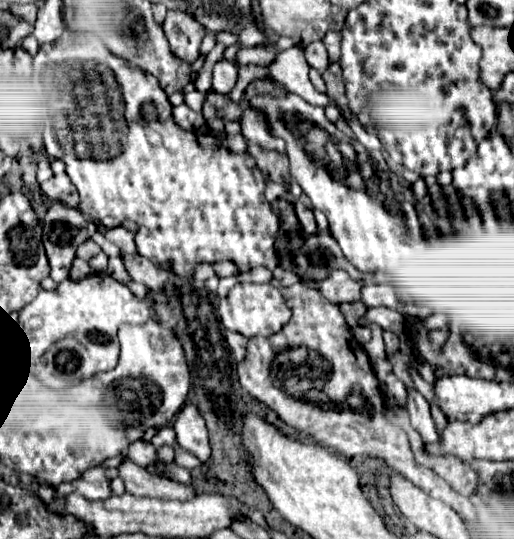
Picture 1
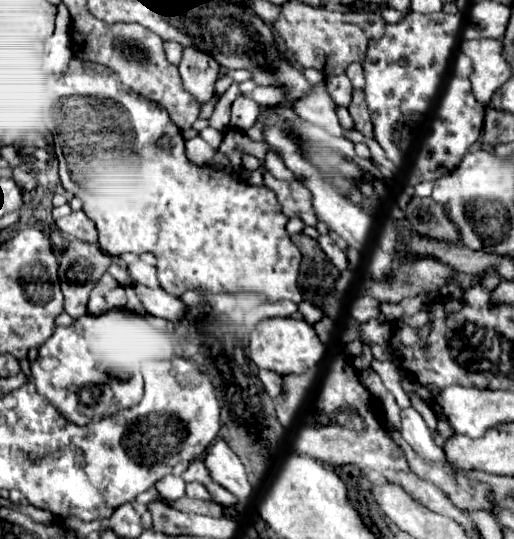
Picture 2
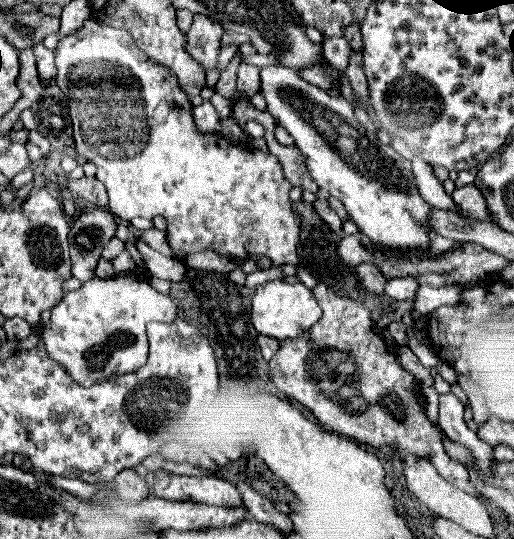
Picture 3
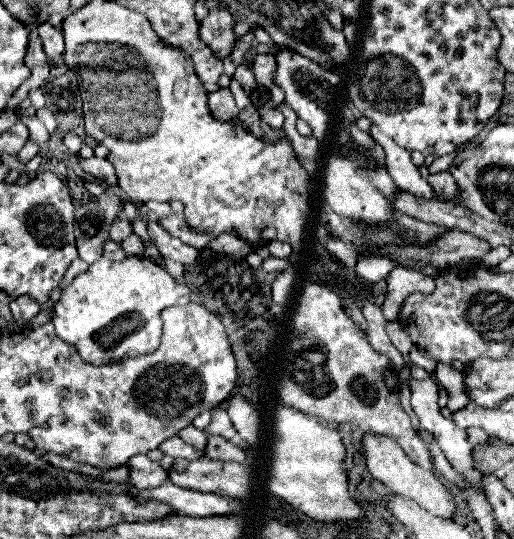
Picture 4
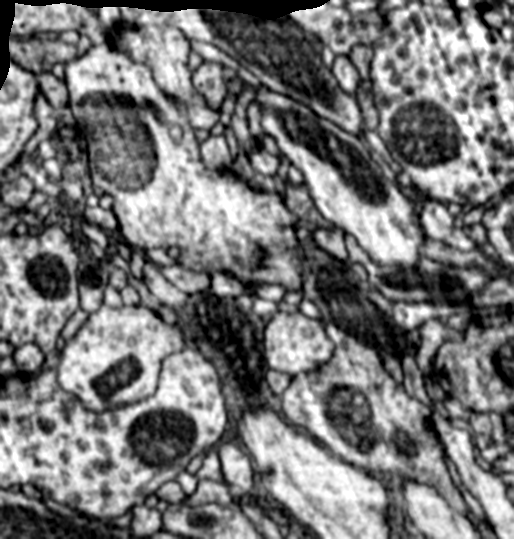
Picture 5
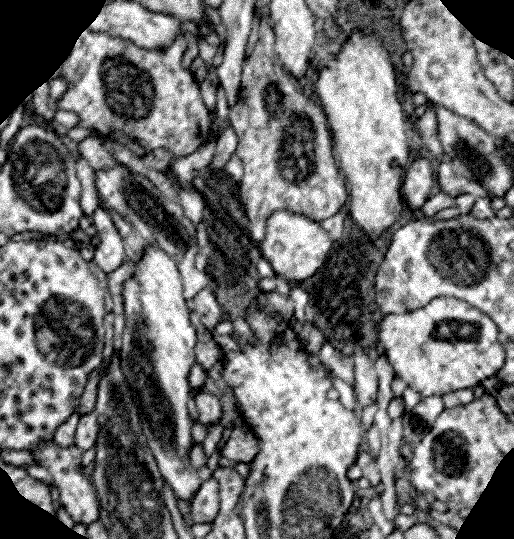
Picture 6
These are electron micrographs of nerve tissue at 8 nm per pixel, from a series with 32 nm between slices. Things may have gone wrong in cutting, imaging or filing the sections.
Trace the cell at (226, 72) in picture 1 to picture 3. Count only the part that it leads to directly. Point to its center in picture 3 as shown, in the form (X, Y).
(250, 76)

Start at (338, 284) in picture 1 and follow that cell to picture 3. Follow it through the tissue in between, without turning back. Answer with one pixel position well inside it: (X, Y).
(371, 279)

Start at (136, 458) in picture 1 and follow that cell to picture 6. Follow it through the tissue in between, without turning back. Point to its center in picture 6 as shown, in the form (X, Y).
(465, 203)

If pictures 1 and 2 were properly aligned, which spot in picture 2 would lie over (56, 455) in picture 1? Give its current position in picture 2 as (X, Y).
(84, 493)

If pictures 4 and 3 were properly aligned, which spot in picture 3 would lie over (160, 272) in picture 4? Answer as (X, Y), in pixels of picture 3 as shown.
(147, 288)

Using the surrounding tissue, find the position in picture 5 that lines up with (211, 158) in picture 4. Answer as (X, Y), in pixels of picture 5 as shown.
(204, 203)

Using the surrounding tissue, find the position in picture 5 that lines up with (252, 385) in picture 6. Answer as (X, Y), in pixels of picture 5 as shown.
(244, 209)

